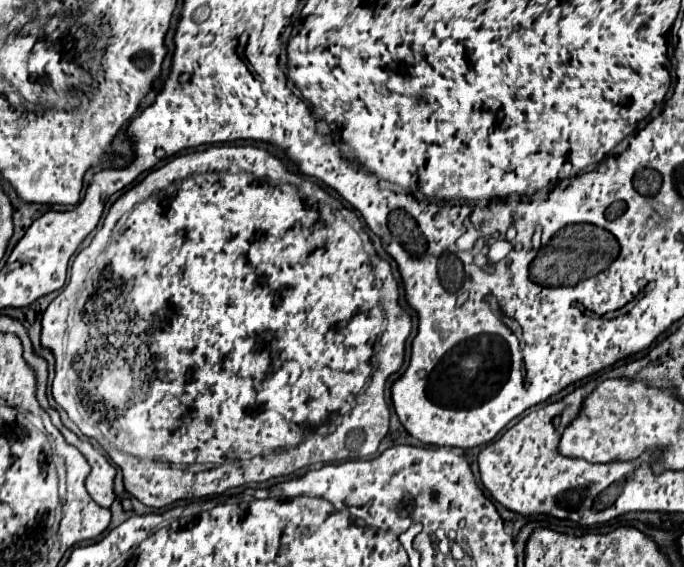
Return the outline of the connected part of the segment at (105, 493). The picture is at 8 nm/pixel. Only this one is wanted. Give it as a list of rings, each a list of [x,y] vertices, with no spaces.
[[[74,441],[72,443],[88,461],[90,465],[90,473],[86,477],[86,489],[90,493],[90,497],[102,505],[102,507],[110,507],[114,501],[114,475],[116,469],[108,463],[108,459],[104,455],[100,455],[88,441]]]

